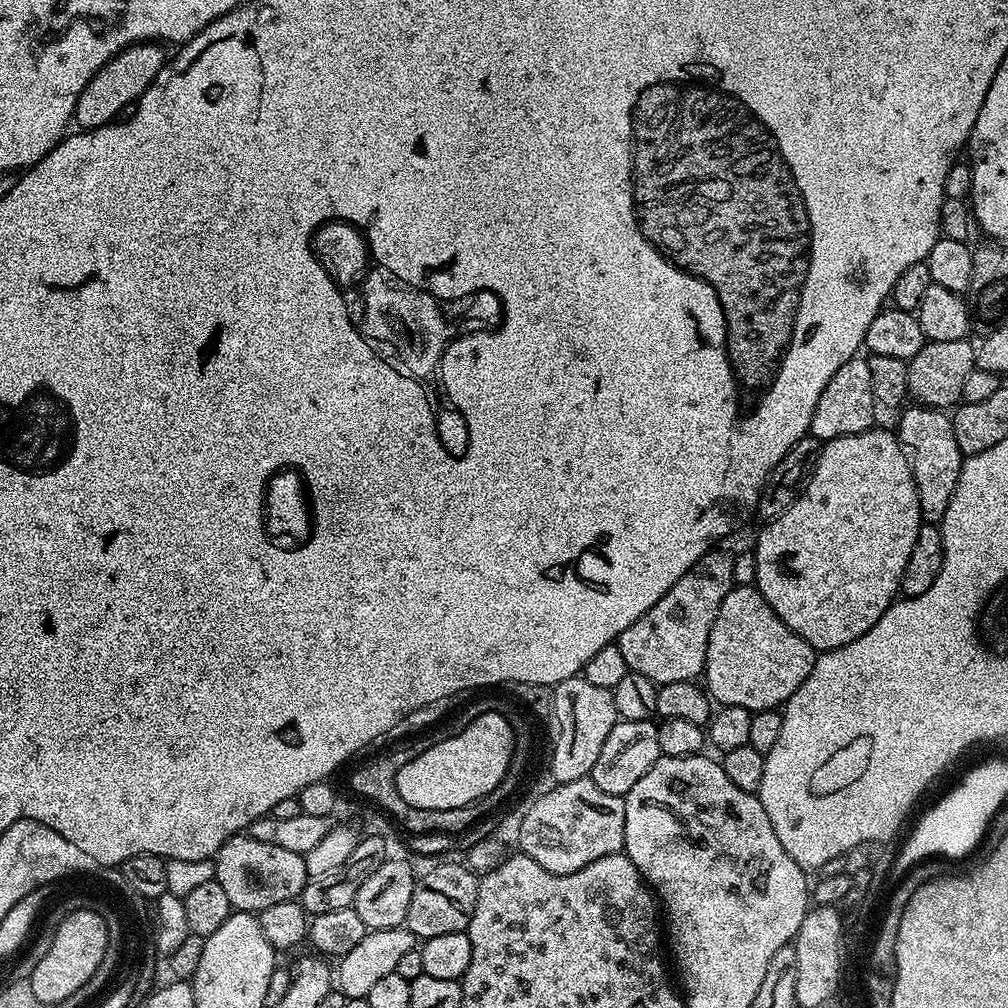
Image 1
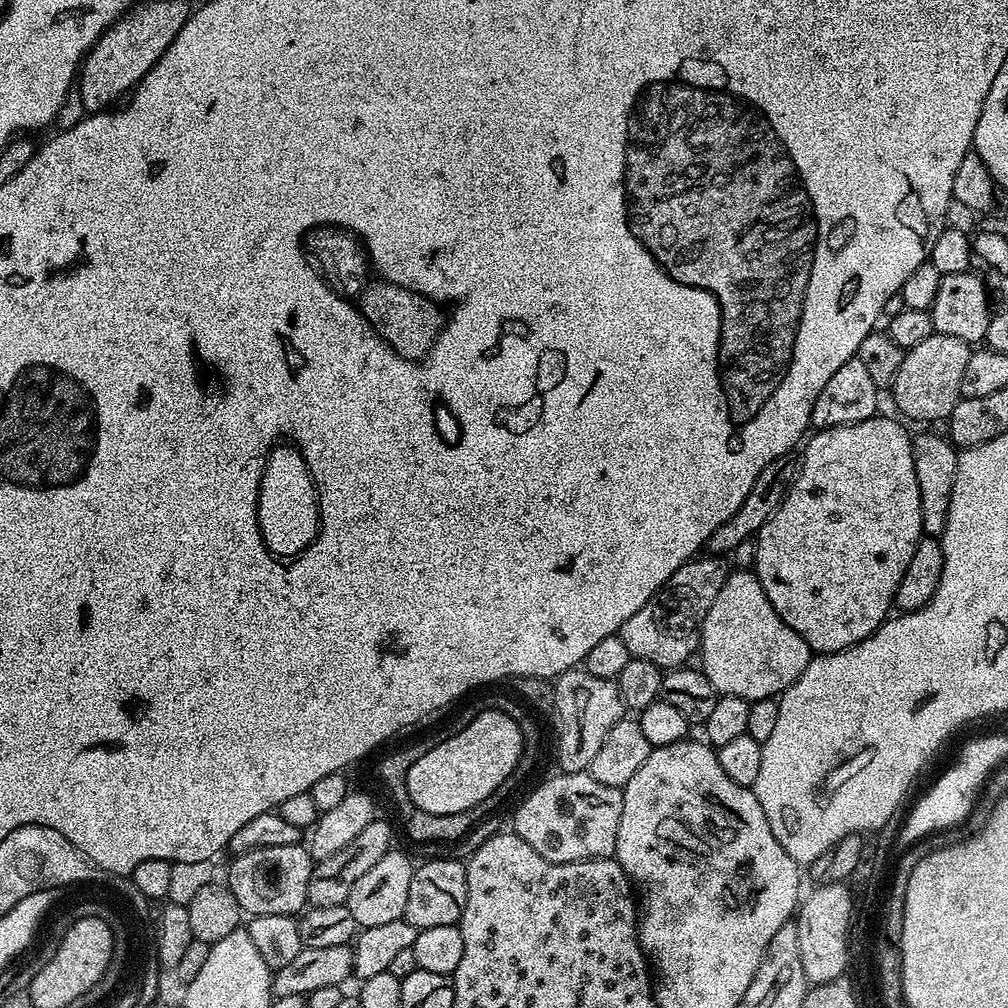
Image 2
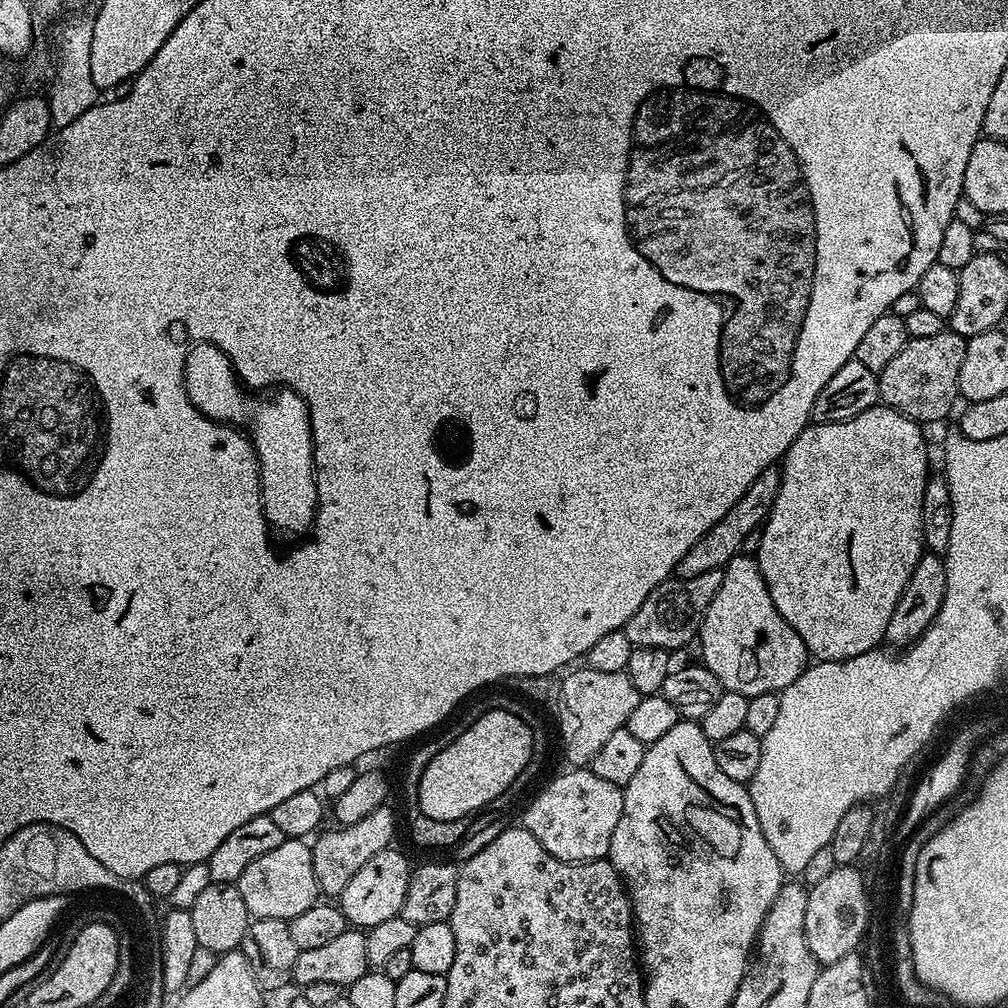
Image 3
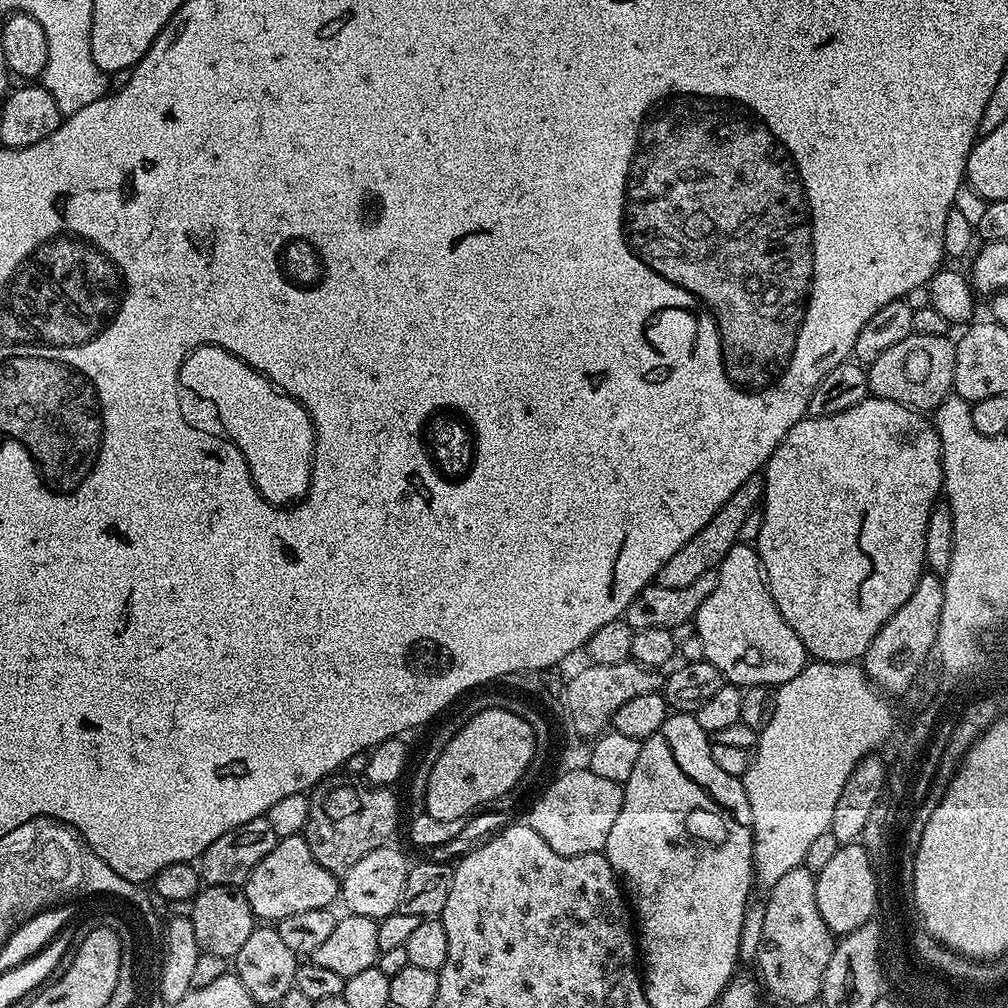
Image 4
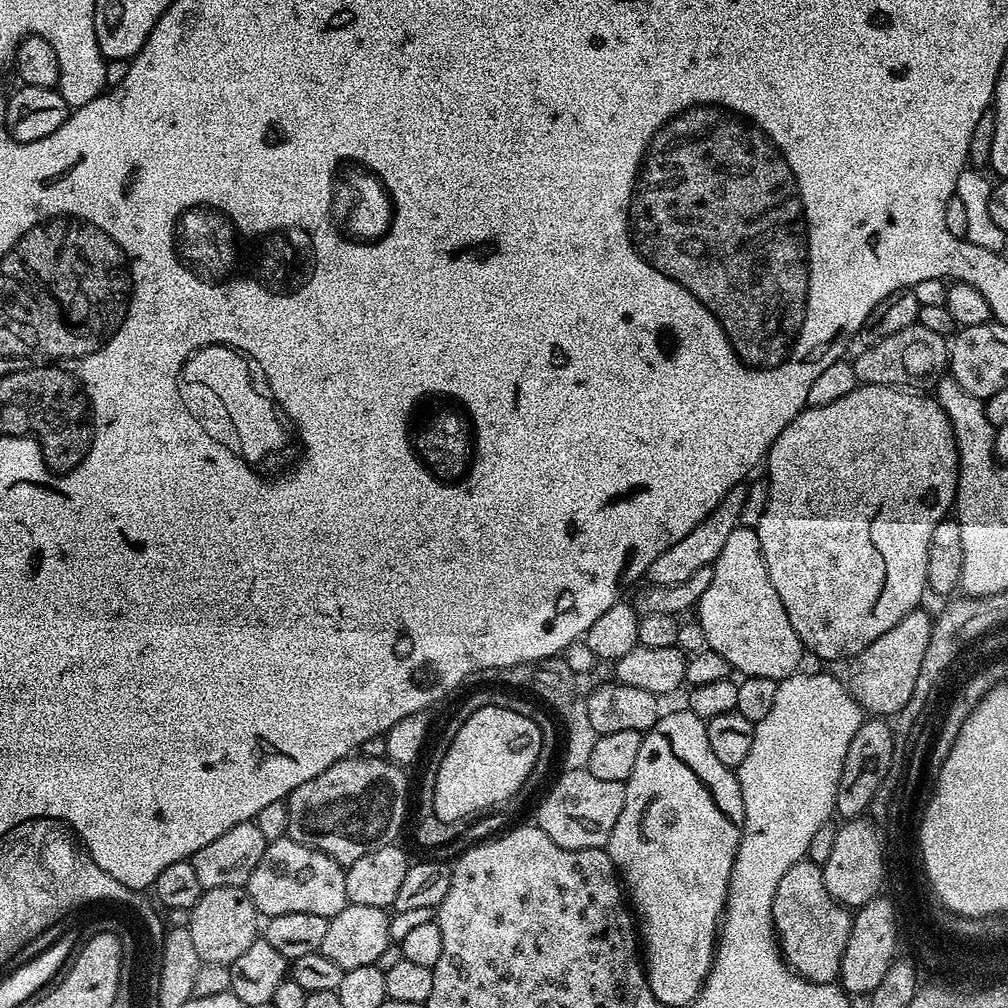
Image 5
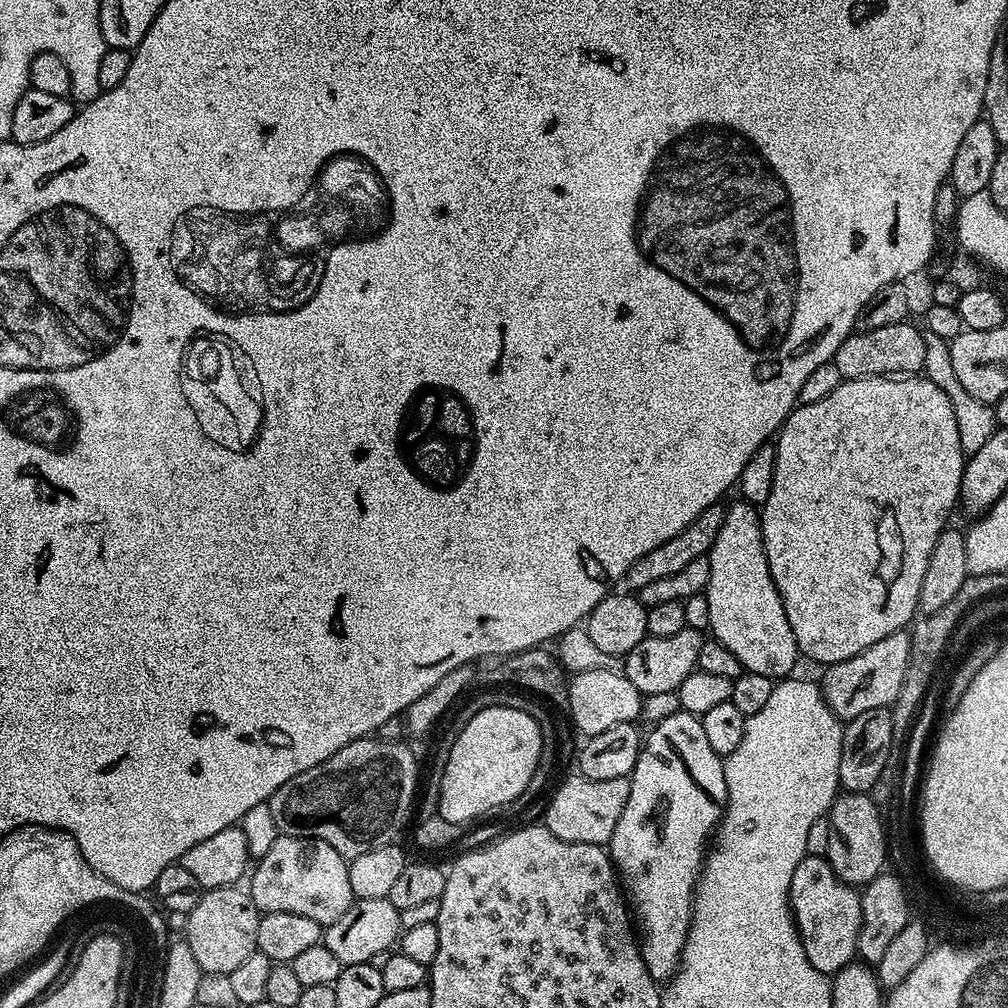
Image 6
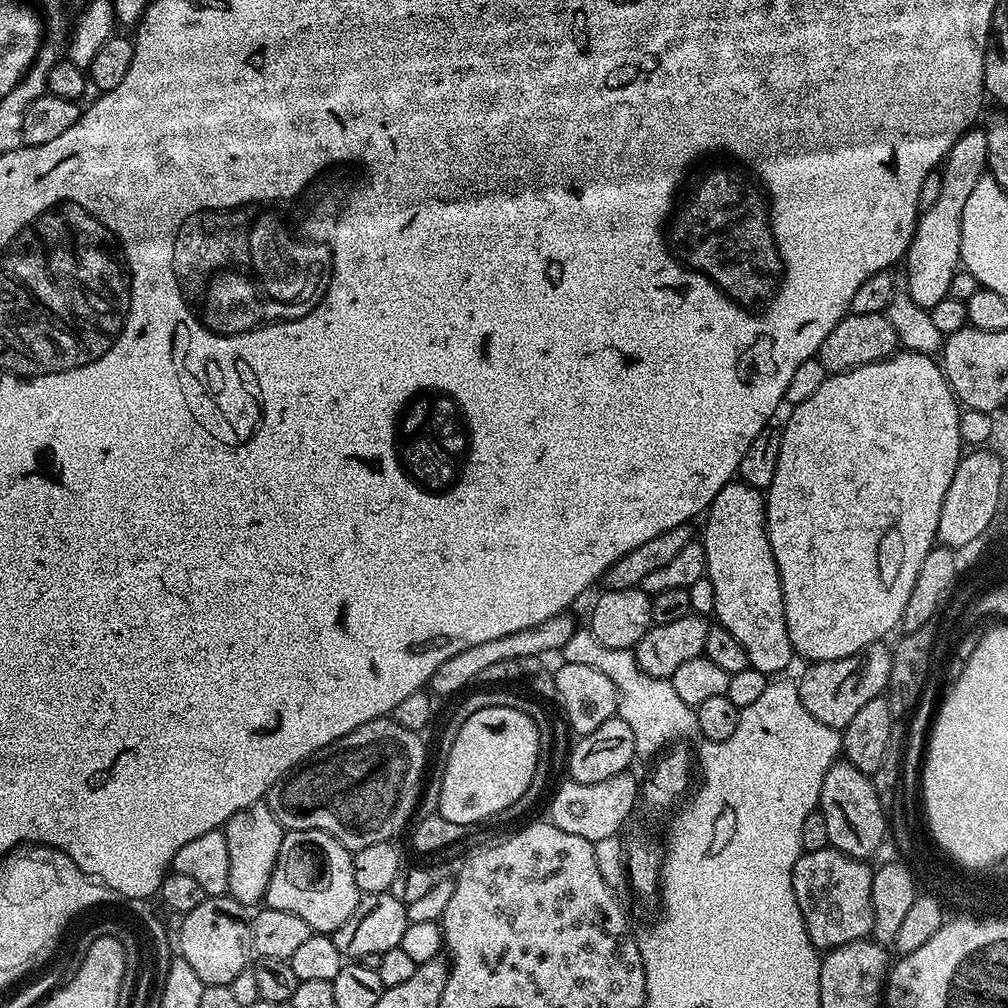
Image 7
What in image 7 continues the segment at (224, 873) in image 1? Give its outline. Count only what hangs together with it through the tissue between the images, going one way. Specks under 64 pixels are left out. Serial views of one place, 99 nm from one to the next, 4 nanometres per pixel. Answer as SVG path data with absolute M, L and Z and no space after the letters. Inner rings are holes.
M302 830L302 832L304 836L296 836L293 832L285 831L268 889L264 891L263 903L269 908L286 910L290 914L304 912L304 916L308 916L308 920L316 924L313 933L318 934L322 928L329 928L334 933L338 930L338 926L342 926L342 922L346 922L346 918L350 918L350 914L354 914L362 895L354 882L353 853L322 830Z

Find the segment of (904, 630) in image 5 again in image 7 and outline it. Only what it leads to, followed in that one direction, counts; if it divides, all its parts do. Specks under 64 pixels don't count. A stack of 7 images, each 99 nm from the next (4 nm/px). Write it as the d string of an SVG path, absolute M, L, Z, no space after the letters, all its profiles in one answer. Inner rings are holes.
M883 643L872 644L862 649L856 656L847 656L837 660L818 660L807 665L804 677L798 680L800 701L818 722L837 730L843 730L874 698L885 695L892 666L892 653Z

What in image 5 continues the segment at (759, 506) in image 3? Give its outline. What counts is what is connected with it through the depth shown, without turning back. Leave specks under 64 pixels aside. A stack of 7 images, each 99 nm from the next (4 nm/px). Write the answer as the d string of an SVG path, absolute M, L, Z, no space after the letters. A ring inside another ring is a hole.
M747 483L735 484L726 494L726 498L722 498L722 502L718 502L718 506L714 506L714 510L706 514L702 523L694 526L694 530L690 530L690 534L682 538L682 542L674 542L670 550L662 550L662 554L658 554L654 562L650 562L646 573L647 583L674 586L678 582L686 582L686 578L691 578L698 570L711 568L718 554L722 554L722 545L729 540L730 534L734 534L734 530L741 527L740 515L747 493Z

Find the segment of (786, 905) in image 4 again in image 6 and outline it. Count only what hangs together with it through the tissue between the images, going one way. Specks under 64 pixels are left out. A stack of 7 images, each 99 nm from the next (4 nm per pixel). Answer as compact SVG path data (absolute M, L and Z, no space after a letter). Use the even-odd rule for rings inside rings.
M805 855L794 866L794 878L790 878L788 904L792 908L792 920L800 935L810 966L825 974L835 974L857 959L858 934L862 926L860 892L838 878L838 874L823 856Z

